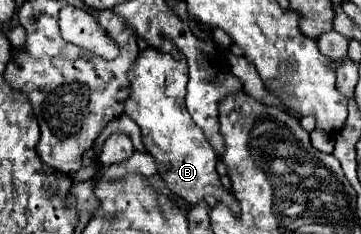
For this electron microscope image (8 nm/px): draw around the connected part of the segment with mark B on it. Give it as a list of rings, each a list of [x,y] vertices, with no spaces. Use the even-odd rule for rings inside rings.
[[[147,47],[139,53],[133,69],[131,93],[125,101],[125,113],[139,125],[143,145],[155,157],[159,175],[165,179],[169,191],[183,197],[189,203],[197,203],[203,197],[217,197],[217,201],[231,207],[237,213],[237,201],[229,191],[223,189],[215,171],[217,155],[209,147],[209,141],[201,127],[197,127],[185,109],[185,95],[188,82],[188,67],[184,57],[176,58]]]

